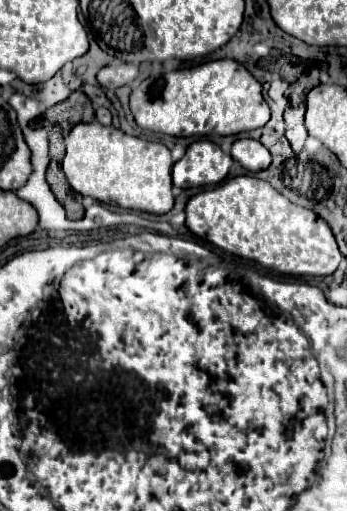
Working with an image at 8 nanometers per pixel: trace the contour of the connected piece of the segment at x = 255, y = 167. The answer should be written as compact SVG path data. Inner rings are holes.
M237 139L231 147L231 157L241 163L247 171L263 171L271 165L271 153L265 149L263 143L255 139Z

